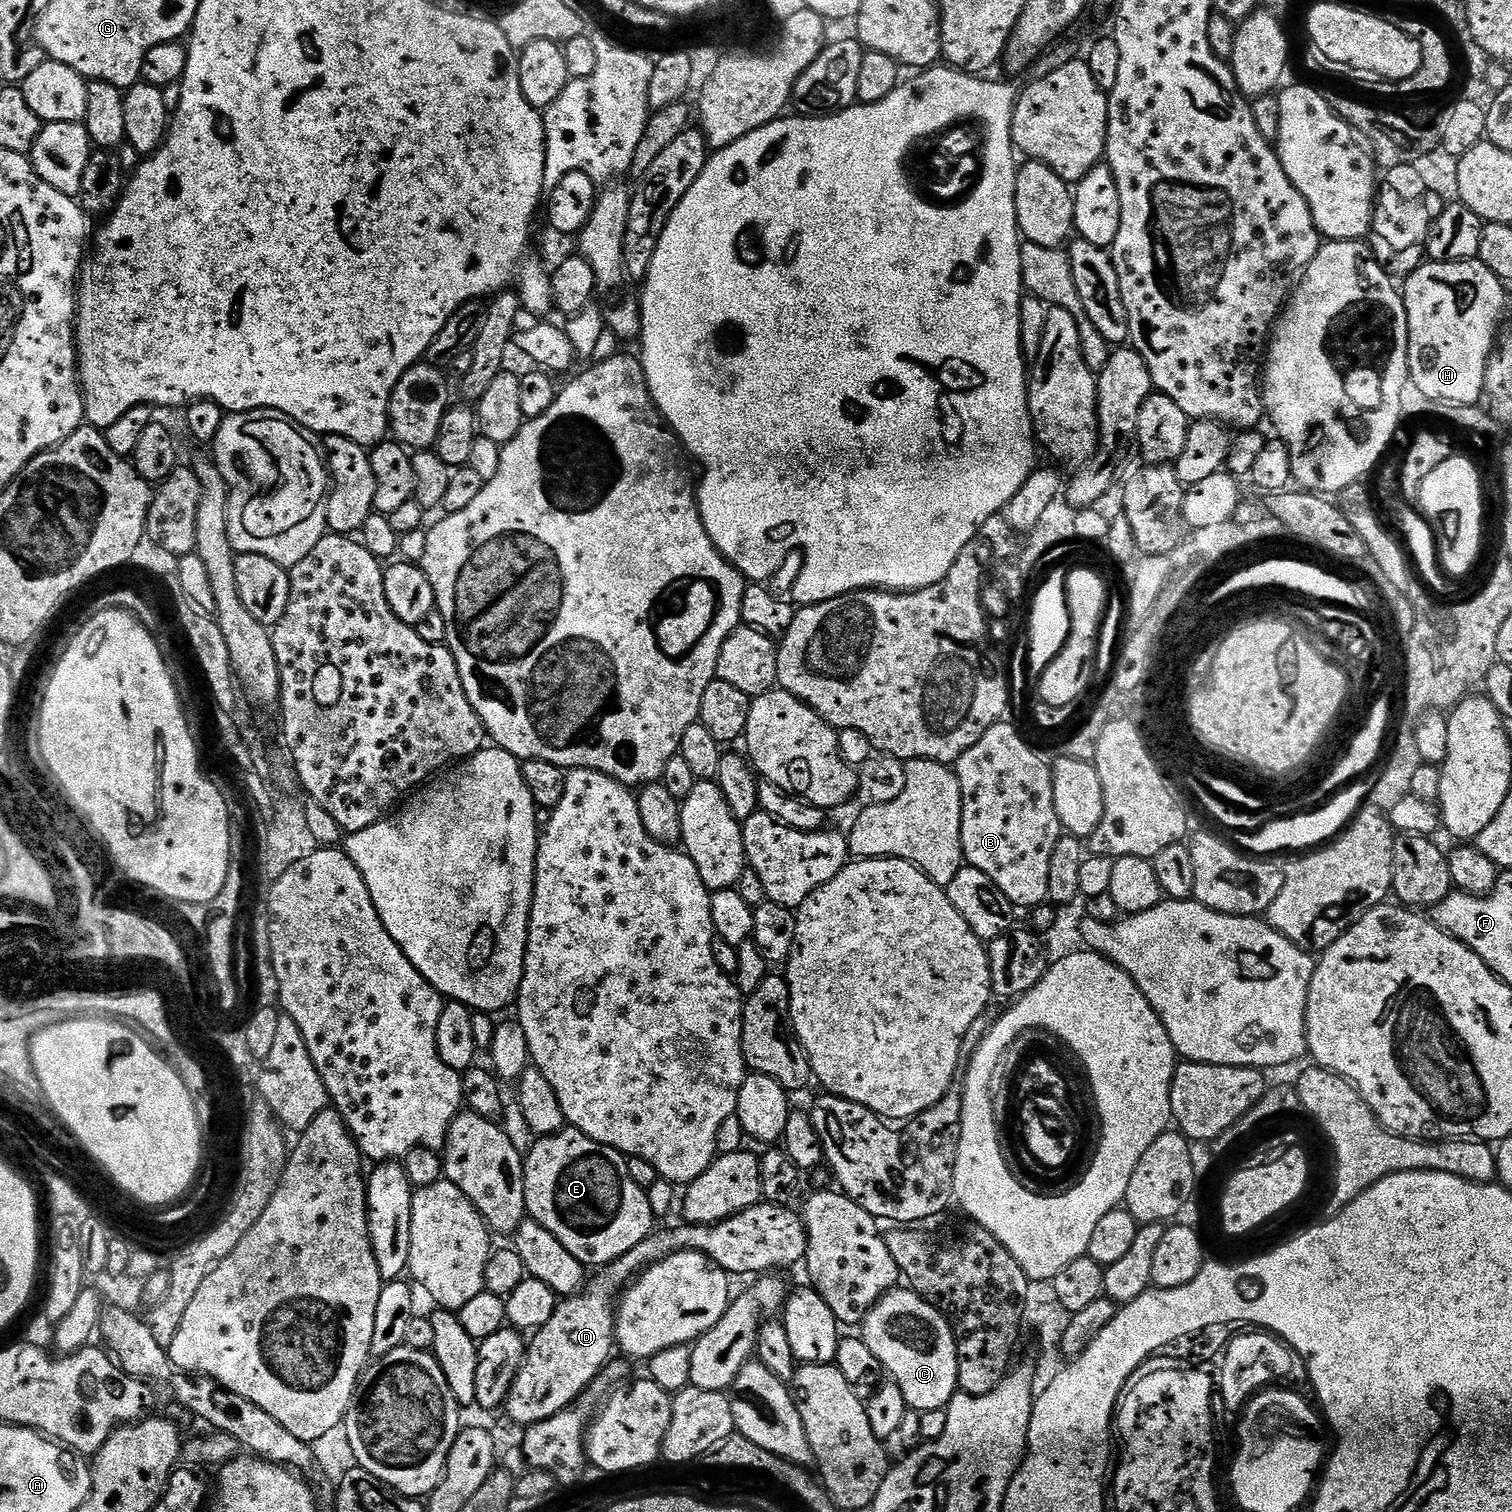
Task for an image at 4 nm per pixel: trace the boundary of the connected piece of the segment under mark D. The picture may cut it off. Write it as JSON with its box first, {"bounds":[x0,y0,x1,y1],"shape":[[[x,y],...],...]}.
{"bounds":[506,1202,808,1426],"shape":[[[763,1202],[754,1205],[750,1210],[742,1210],[742,1214],[734,1214],[734,1218],[726,1218],[722,1222],[717,1224],[690,1224],[687,1222],[680,1222],[677,1228],[664,1228],[661,1230],[653,1231],[651,1236],[647,1236],[642,1242],[638,1242],[638,1246],[634,1246],[634,1250],[630,1250],[626,1254],[622,1254],[618,1257],[612,1264],[605,1264],[599,1269],[600,1272],[596,1277],[589,1279],[585,1283],[584,1287],[576,1293],[575,1296],[565,1296],[559,1301],[554,1310],[554,1314],[550,1314],[550,1322],[546,1322],[546,1326],[542,1326],[536,1333],[531,1337],[530,1343],[527,1345],[524,1361],[522,1366],[518,1370],[518,1374],[514,1378],[514,1386],[508,1391],[508,1399],[506,1401],[506,1409],[508,1408],[508,1416],[513,1420],[514,1423],[520,1424],[519,1426],[527,1426],[529,1424],[537,1424],[542,1422],[546,1418],[554,1418],[554,1414],[559,1412],[566,1412],[581,1396],[587,1393],[588,1389],[591,1388],[592,1383],[596,1381],[596,1377],[604,1371],[605,1364],[609,1363],[613,1359],[614,1349],[617,1347],[616,1343],[616,1315],[614,1313],[614,1301],[623,1293],[624,1289],[628,1287],[630,1281],[637,1274],[644,1271],[651,1264],[656,1264],[659,1260],[665,1260],[670,1258],[676,1252],[700,1252],[706,1258],[710,1258],[715,1262],[715,1264],[720,1267],[723,1272],[731,1274],[733,1277],[736,1276],[748,1276],[751,1272],[756,1272],[755,1274],[772,1274],[777,1270],[776,1268],[792,1268],[797,1263],[798,1265],[803,1261],[806,1250],[808,1249],[808,1235],[806,1234],[806,1228],[804,1226],[803,1215],[799,1211],[791,1212],[793,1209],[791,1207],[785,1206],[783,1204],[765,1204]]]}

